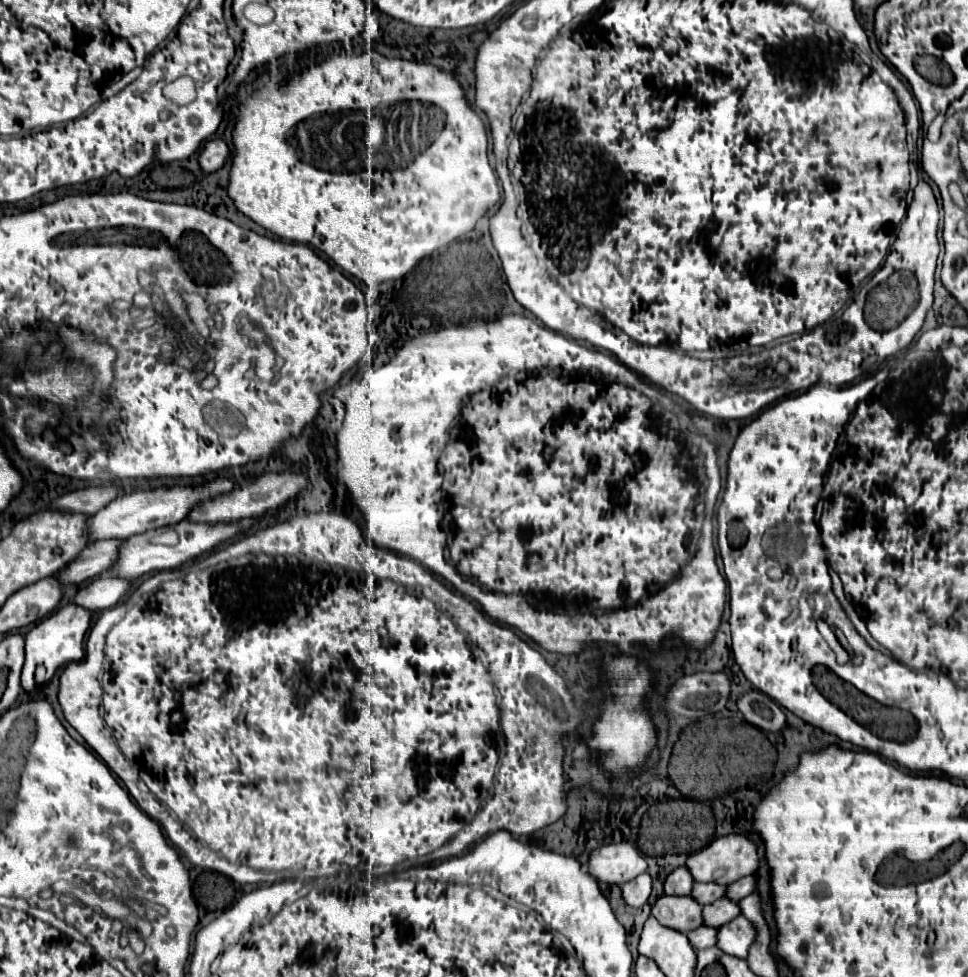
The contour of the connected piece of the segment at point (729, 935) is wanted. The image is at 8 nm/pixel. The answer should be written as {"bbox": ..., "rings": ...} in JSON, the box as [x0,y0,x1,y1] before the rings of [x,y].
{"bbox":[716,916,754,958],"rings":[[[738,916],[730,920],[730,924],[718,928],[716,946],[730,956],[746,958],[746,952],[752,942],[754,942],[754,928],[744,916]]]}

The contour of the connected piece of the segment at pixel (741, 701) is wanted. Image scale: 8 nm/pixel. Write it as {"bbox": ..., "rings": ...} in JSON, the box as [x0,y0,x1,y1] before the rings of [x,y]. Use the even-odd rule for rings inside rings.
{"bbox":[736,688,786,732],"rings":[[[756,688],[738,696],[736,706],[744,714],[746,722],[750,722],[752,726],[764,732],[780,732],[786,724],[786,716],[782,708],[770,696],[766,696]]]}

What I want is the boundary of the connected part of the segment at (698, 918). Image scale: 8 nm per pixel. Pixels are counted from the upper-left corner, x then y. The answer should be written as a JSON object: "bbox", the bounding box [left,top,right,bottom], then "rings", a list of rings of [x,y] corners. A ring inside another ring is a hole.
{"bbox":[652,896,702,934],"rings":[[[660,896],[652,904],[652,916],[666,928],[674,928],[682,934],[702,926],[702,906],[690,896]]]}

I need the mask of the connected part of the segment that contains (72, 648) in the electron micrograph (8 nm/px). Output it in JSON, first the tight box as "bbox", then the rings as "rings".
{"bbox":[22,604,92,694],"rings":[[[66,604],[60,612],[52,614],[50,618],[42,620],[38,626],[34,626],[26,634],[26,664],[22,668],[22,690],[32,694],[40,690],[42,686],[50,684],[52,676],[58,668],[82,660],[84,656],[84,634],[90,626],[92,612],[82,612],[82,608],[74,608],[72,604]]]}

